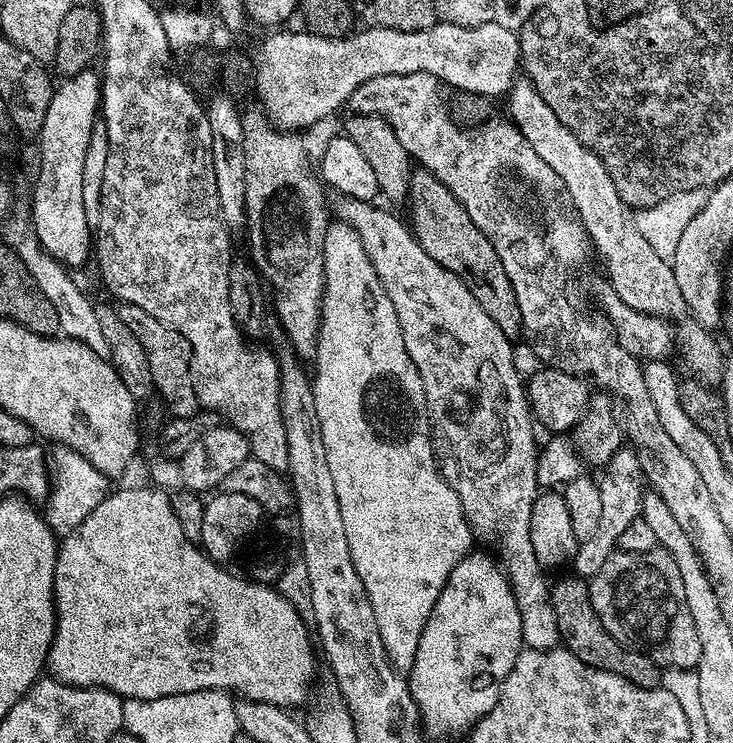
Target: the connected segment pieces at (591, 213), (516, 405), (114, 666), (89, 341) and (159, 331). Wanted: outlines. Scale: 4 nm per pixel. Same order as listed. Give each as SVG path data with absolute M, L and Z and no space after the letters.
M526 78L517 79L516 83L506 94L508 100L508 112L513 124L520 129L520 132L534 146L538 158L554 170L554 174L560 176L564 184L564 191L567 192L576 215L584 223L588 232L588 239L591 247L600 251L604 259L604 268L608 271L607 283L618 294L620 301L629 310L650 314L651 316L662 316L672 318L675 312L684 312L686 305L684 295L680 289L680 280L671 267L669 261L663 260L658 254L654 254L654 246L643 236L642 230L638 230L636 212L614 190L614 182L602 166L602 162L546 106L542 94Z
M341 195L335 199L335 219L349 224L358 238L362 238L364 252L370 258L384 292L398 314L406 350L422 378L427 411L435 423L436 420L440 423L445 438L452 443L457 472L454 487L468 526L477 537L485 536L496 543L495 555L500 567L504 569L504 577L512 587L514 602L518 602L518 614L522 614L524 648L543 652L555 648L561 643L561 638L558 634L558 618L554 618L550 580L544 577L547 576L546 570L534 554L530 536L532 504L538 495L537 429L534 427L532 410L528 407L525 377L520 377L516 360L512 357L513 341L501 330L498 322L494 322L486 310L482 310L478 298L470 294L467 286L457 276L450 274L450 270L438 266L438 262L434 262L434 258L422 250L405 221L403 224L394 213L384 208L375 208L377 205L370 200Z
M155 486L147 487L109 491L105 500L94 507L85 521L73 533L59 541L54 566L56 633L52 639L52 649L48 651L47 671L63 684L73 684L75 688L105 688L115 696L130 700L153 700L218 688L231 690L233 693L240 692L236 694L245 700L257 700L285 710L296 710L299 704L306 703L308 691L312 688L312 679L316 676L316 652L312 649L313 633L310 628L308 633L308 628L304 625L305 617L289 600L282 598L275 587L255 579L243 580L242 577L227 572L224 569L227 567L221 566L217 561L209 560L195 543L187 540L169 493Z
M31 219L11 220L7 221L9 224L6 243L8 247L16 251L18 258L22 258L26 270L30 270L34 282L38 282L38 290L42 290L42 294L46 294L46 299L53 304L54 310L58 313L60 332L67 339L82 342L86 346L90 346L90 350L94 350L102 357L107 357L106 338L102 338L102 326L98 326L98 314L94 300L91 300L76 285L76 280L72 277L75 275L65 265L55 260L49 252L45 252L43 246L38 242L35 230L32 229Z
M123 302L115 305L118 318L126 322L126 326L134 332L134 337L142 344L146 352L146 362L149 363L150 374L153 376L155 391L164 399L164 404L169 408L171 415L188 416L194 415L198 411L198 401L196 399L196 384L194 383L193 373L190 371L190 361L192 358L192 347L186 338L178 330L158 322L142 306L125 304Z

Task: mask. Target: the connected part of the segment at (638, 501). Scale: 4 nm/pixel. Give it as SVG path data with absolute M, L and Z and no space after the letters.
M622 446L610 462L603 465L601 476L598 476L600 493L602 494L602 515L598 518L598 526L590 539L579 545L574 557L575 575L581 578L590 578L602 570L606 558L610 558L617 551L622 533L630 527L634 518L641 516L640 507L644 501L645 487L640 486L642 469L640 467L639 455L631 447Z

